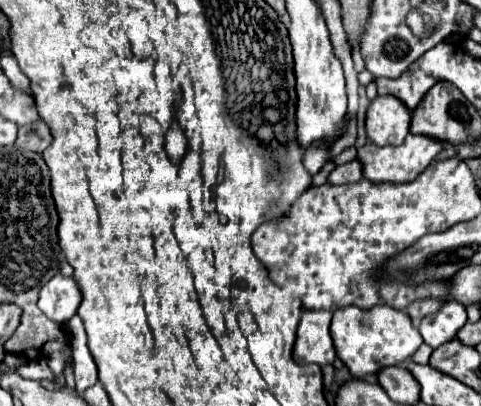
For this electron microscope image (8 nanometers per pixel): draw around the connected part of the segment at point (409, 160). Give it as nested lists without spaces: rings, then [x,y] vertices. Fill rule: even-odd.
[[[408,134],[404,144],[400,146],[376,146],[368,142],[366,146],[358,148],[356,158],[362,162],[362,176],[366,180],[372,180],[374,184],[404,184],[418,178],[418,174],[426,170],[426,166],[440,152],[440,146],[442,144],[432,144],[432,140],[426,140],[426,136],[422,138],[422,136]]]

